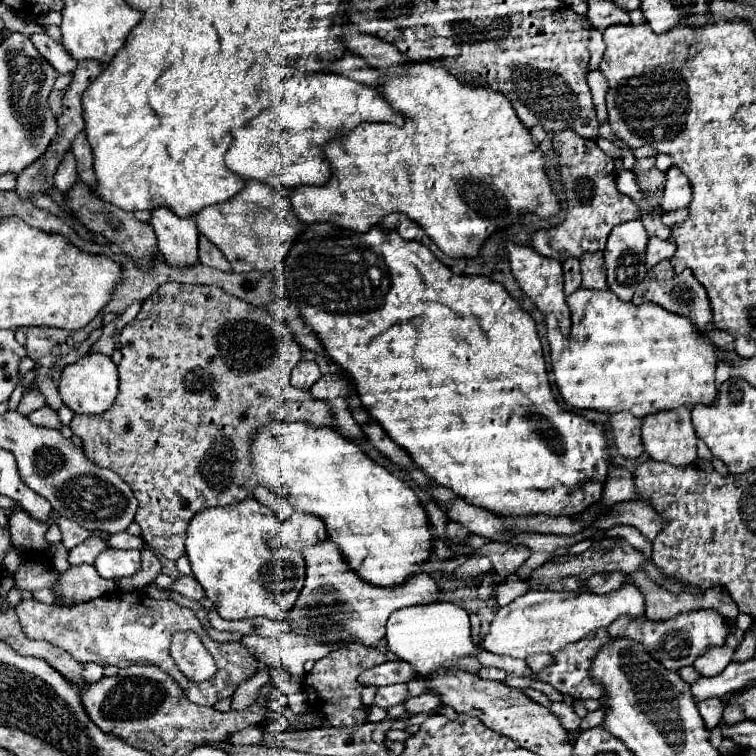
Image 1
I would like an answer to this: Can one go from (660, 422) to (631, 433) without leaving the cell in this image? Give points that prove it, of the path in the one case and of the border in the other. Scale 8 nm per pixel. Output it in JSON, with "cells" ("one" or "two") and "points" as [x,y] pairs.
{"cells":"two","points":[[643,418],[643,424],[641,427],[641,437],[645,448],[645,455]]}

